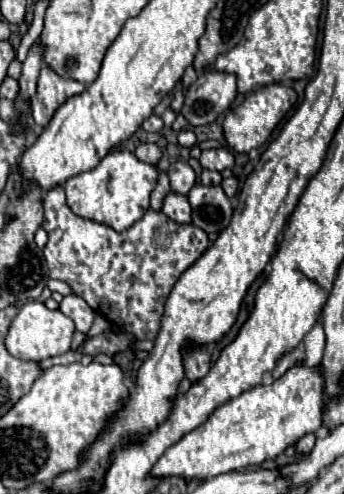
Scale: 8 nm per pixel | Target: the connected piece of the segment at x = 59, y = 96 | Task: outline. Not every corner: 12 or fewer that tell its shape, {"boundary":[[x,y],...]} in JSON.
{"boundary":[[43,65],[31,99],[35,123],[47,125],[53,113],[85,85]]}

